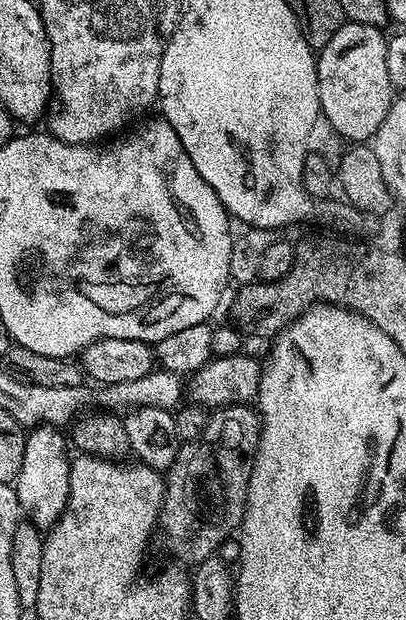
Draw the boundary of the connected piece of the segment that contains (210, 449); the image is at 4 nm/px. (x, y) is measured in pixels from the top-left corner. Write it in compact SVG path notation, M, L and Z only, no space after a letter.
M251 405L220 407L208 418L205 433L200 439L180 446L173 465L165 472L165 497L163 512L159 514L159 527L167 547L184 564L198 565L210 555L216 554L225 540L232 538L243 526L243 514L247 508L251 466L255 464L255 450L259 448L261 420L258 410Z

